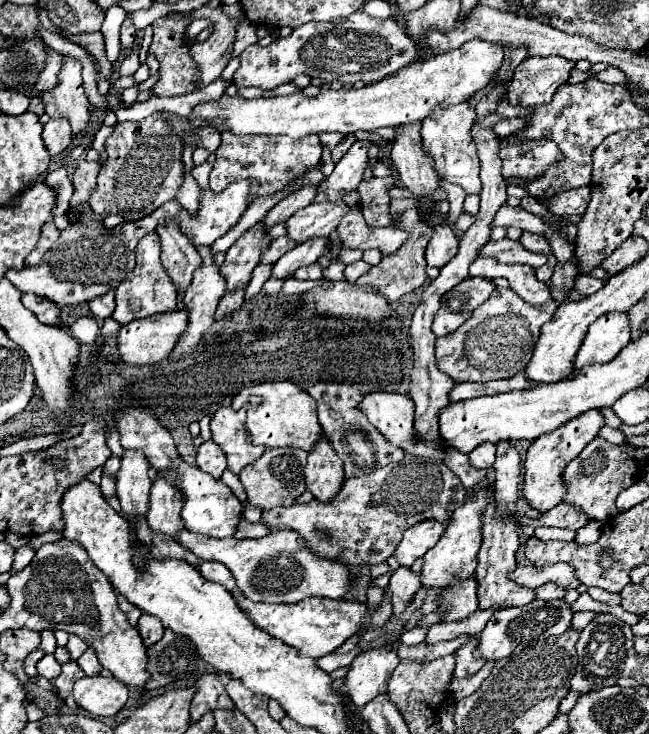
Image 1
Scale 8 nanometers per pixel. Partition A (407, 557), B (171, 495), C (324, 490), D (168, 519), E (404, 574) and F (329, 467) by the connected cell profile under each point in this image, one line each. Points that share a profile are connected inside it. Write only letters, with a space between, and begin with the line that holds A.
A
B D
C F
E

